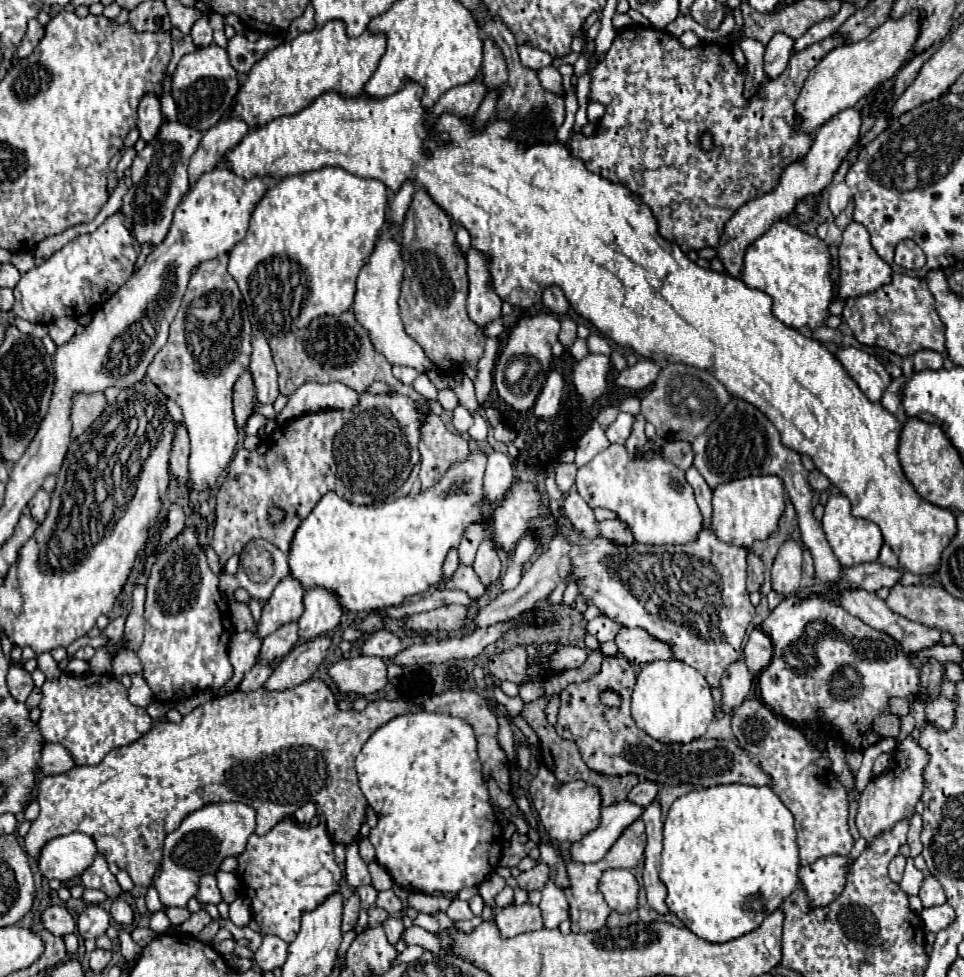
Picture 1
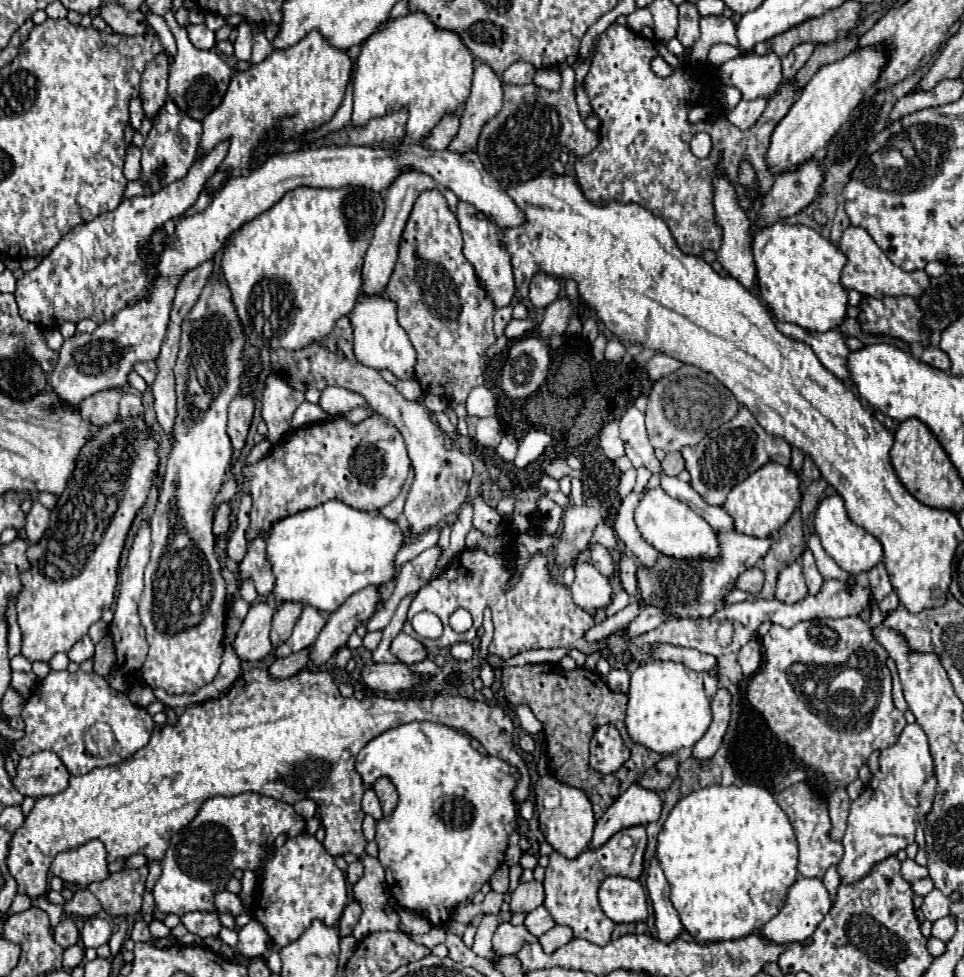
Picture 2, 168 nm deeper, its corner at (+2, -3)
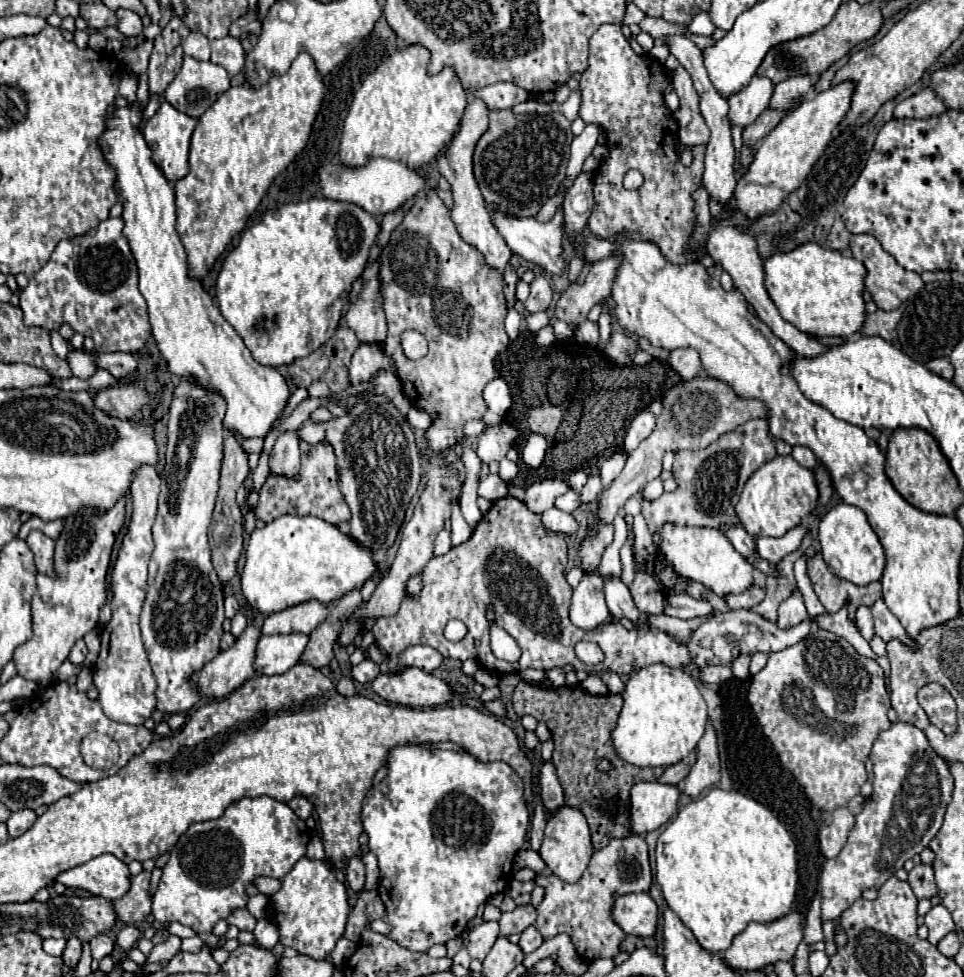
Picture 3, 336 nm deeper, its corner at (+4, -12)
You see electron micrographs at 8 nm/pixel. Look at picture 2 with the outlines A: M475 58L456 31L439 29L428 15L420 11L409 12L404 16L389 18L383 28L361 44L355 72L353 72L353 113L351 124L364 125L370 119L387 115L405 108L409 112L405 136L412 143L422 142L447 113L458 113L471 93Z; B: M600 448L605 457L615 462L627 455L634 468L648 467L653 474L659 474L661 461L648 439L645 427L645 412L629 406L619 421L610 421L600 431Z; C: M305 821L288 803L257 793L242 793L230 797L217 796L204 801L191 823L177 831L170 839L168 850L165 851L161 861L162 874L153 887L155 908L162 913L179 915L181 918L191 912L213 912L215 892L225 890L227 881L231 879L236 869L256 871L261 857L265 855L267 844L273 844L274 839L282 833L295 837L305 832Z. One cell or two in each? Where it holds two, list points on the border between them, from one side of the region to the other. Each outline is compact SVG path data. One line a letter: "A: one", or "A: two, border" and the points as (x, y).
A: one
B: two, border (619, 421), (618, 431), (623, 442), (625, 454)
C: one

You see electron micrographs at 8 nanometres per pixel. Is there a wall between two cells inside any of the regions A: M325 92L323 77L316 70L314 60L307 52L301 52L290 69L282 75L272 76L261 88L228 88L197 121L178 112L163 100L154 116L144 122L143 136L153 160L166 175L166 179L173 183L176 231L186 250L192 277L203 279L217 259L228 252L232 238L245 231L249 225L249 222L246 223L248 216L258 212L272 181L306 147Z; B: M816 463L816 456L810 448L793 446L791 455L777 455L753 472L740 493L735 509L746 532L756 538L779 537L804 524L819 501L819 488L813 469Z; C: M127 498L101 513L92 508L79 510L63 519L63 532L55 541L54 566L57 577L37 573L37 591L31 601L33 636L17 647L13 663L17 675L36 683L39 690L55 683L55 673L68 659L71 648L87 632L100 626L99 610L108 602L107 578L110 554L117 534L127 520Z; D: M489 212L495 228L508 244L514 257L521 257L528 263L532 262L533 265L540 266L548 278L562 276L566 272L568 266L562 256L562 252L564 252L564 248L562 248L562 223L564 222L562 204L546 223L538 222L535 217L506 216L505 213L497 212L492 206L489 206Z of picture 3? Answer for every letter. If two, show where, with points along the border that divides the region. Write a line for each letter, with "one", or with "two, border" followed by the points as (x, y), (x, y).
A: two, border (197, 121), (189, 139), (187, 171), (173, 183)
B: two, border (791, 454), (801, 465), (812, 469)
C: one
D: one

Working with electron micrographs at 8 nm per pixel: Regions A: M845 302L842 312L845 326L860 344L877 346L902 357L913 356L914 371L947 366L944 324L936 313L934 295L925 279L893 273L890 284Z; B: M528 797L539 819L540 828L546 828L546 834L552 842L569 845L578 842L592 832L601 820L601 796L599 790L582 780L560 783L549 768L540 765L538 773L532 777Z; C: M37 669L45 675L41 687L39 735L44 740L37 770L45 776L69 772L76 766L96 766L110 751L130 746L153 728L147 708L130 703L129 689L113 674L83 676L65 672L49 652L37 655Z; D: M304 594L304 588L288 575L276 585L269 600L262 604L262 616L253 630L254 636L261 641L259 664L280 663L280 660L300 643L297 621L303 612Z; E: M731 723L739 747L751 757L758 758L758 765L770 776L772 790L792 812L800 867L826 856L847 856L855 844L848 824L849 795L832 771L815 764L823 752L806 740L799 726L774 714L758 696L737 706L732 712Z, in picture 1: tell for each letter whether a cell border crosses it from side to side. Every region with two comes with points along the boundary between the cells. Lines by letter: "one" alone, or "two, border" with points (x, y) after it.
A: two, border (912, 355), (919, 349), (933, 349), (944, 355)
B: one
C: two, border (44, 743), (46, 741), (59, 743), (70, 754), (75, 764)
D: two, border (296, 622), (289, 621), (283, 623), (269, 633), (262, 641)
E: one

